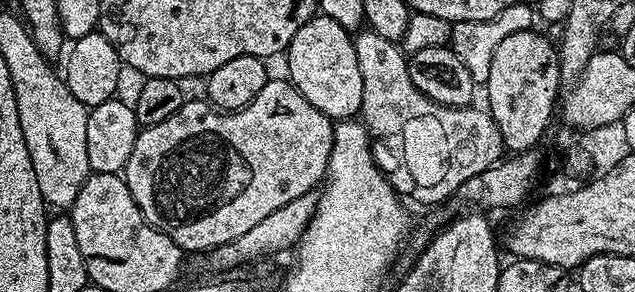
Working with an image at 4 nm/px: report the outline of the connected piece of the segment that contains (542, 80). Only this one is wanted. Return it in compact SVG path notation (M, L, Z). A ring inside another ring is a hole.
M537 31L510 34L495 49L490 61L486 110L502 133L505 148L512 153L531 151L537 146L552 119L552 106L555 103L557 106L562 91L557 44Z

